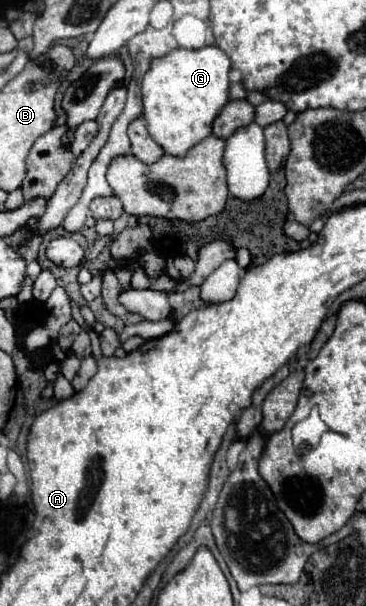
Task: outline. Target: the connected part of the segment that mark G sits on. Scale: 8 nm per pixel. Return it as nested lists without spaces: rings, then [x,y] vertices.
[[[215,45],[195,51],[173,49],[169,55],[161,59],[153,59],[151,69],[145,73],[141,81],[143,115],[149,135],[163,147],[167,155],[185,157],[193,145],[197,145],[199,141],[207,139],[213,133],[213,121],[229,101],[229,69],[231,69],[229,57]]]

